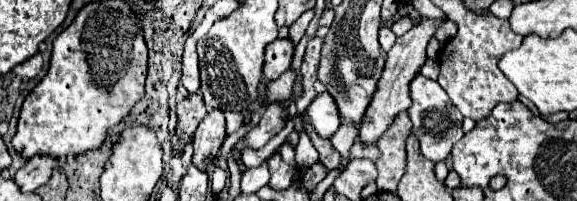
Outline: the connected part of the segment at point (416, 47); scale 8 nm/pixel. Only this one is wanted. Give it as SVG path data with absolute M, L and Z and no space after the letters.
M423 19L419 25L413 25L405 35L401 35L395 45L387 51L387 61L385 61L385 69L383 69L383 77L379 81L379 87L373 95L373 101L363 117L363 123L361 123L361 131L359 131L359 137L363 139L363 143L371 145L375 143L381 133L385 131L385 127L391 125L393 117L401 111L407 111L411 107L411 97L409 97L409 83L415 79L415 75L421 71L421 67L425 65L427 61L427 55L425 55L425 47L429 43L429 39L435 35L437 31L437 25L441 21L437 19Z

